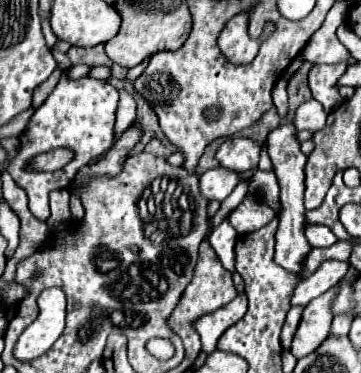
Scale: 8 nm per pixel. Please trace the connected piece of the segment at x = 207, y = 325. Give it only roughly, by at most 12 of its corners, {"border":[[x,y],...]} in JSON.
{"border":[[240,274],[236,298],[226,308],[200,318],[196,330],[202,352],[214,352],[226,328],[246,314],[248,300]]}

